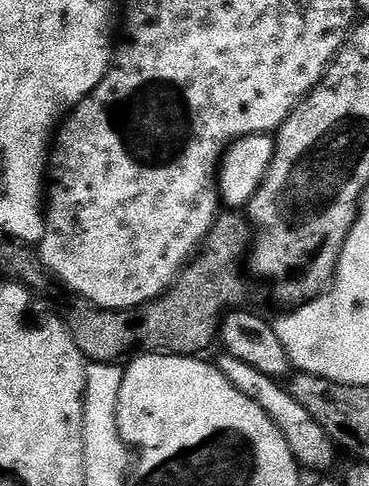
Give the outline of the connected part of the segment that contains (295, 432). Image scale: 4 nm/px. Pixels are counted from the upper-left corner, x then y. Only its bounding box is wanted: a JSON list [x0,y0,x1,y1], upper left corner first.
[217,352,337,470]

